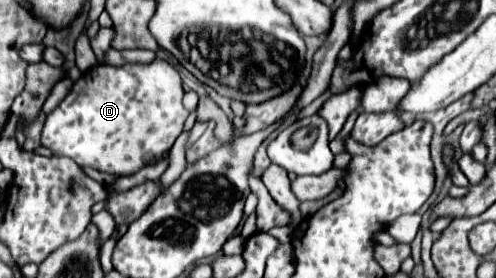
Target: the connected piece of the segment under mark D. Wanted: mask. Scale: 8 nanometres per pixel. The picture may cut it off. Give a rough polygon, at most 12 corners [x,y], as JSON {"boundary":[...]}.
{"boundary":[[98,64],[46,118],[42,146],[134,174],[180,136],[180,74]]}

